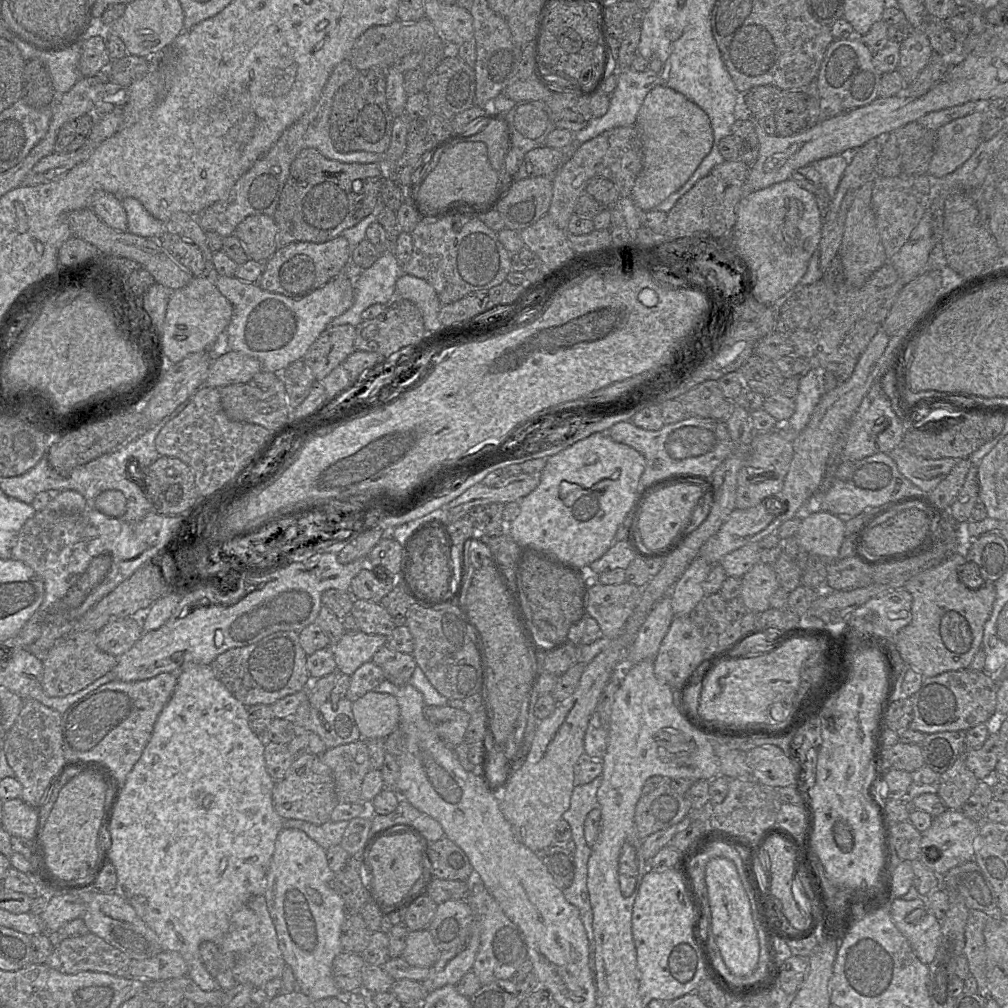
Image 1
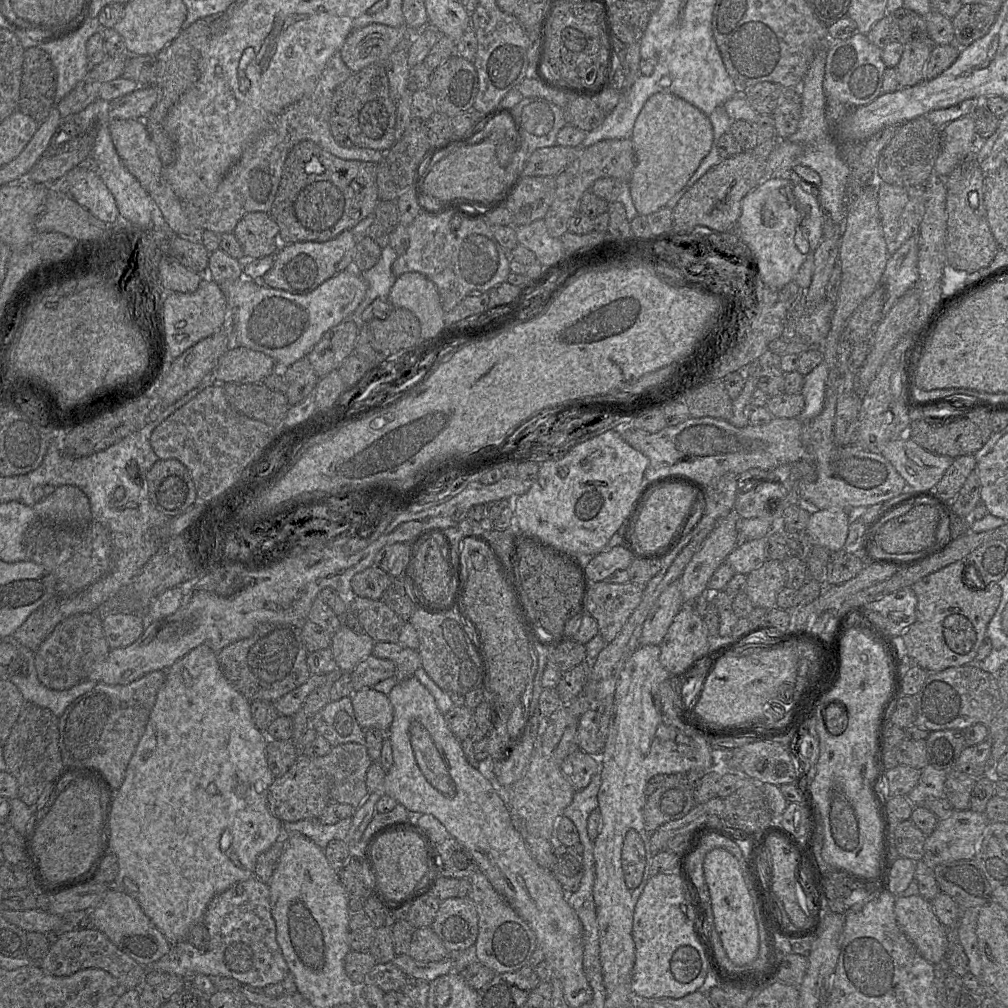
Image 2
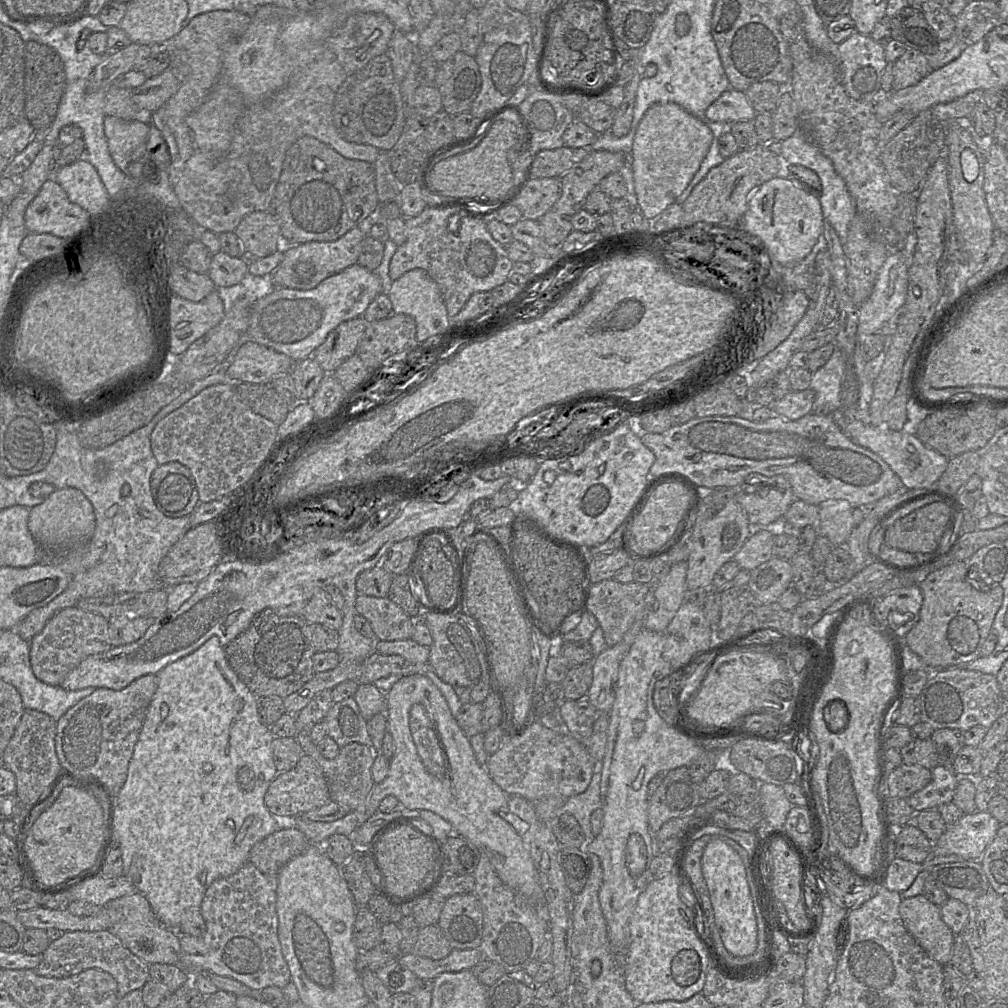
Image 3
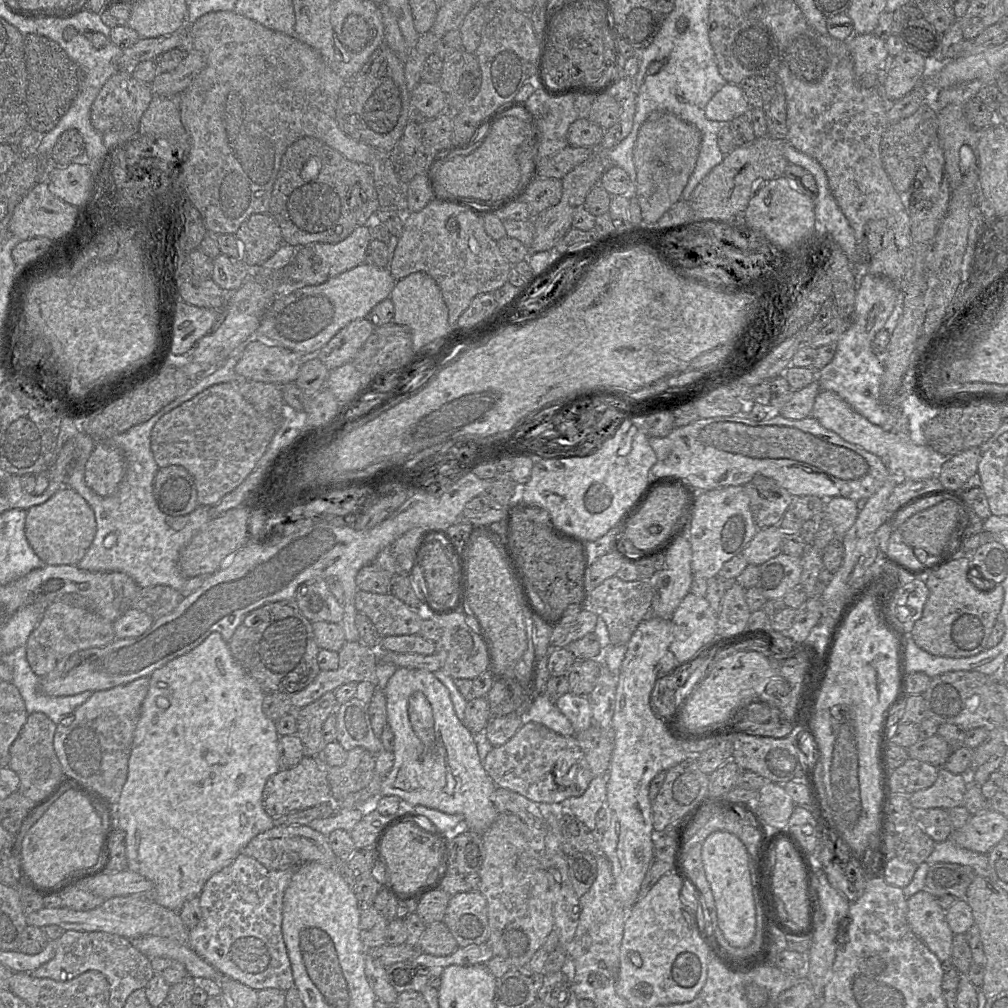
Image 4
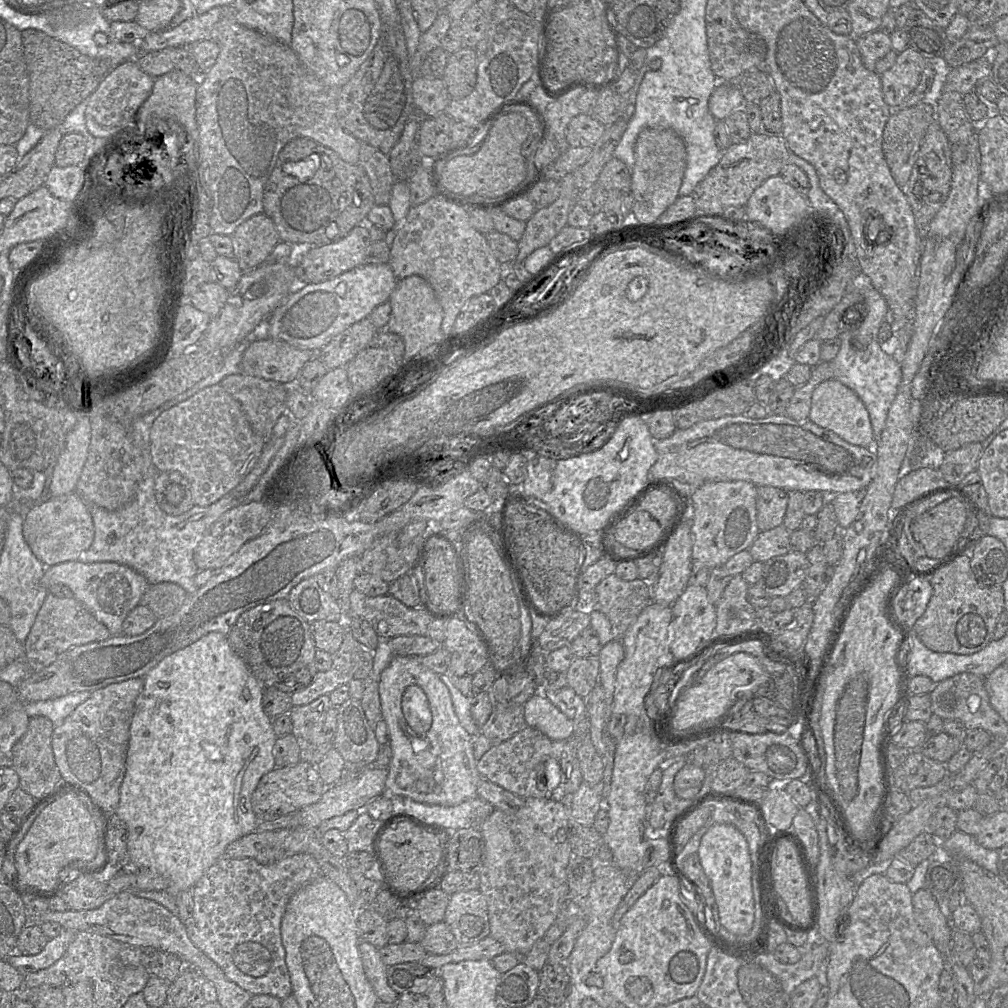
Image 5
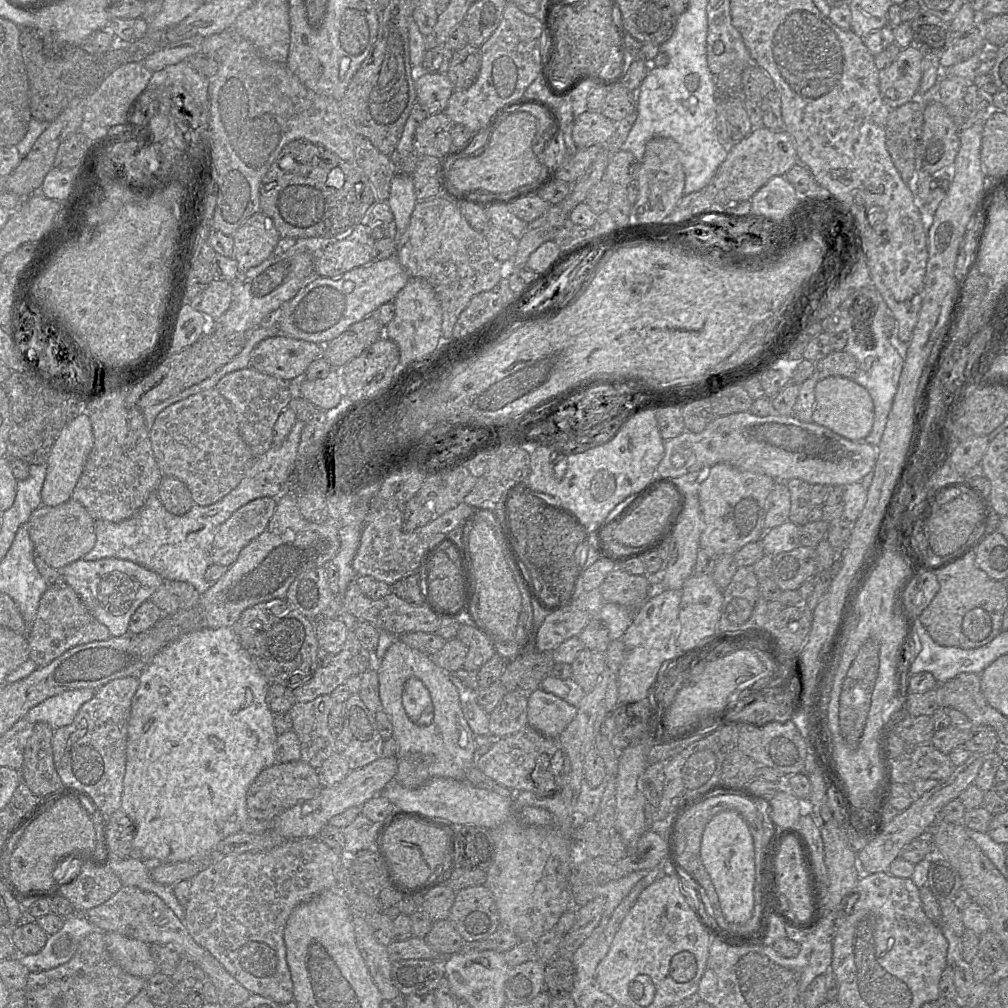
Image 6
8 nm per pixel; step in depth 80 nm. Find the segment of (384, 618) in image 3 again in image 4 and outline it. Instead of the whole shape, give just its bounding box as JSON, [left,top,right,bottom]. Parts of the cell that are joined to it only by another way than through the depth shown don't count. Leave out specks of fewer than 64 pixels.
[355,590,424,637]

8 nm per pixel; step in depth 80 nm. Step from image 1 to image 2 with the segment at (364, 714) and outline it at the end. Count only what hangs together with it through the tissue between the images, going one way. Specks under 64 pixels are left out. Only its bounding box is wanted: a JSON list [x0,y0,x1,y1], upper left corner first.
[351,687,394,732]

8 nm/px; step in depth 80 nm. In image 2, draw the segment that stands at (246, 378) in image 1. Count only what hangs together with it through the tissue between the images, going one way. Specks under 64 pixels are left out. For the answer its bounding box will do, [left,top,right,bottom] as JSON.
[212,346,277,384]

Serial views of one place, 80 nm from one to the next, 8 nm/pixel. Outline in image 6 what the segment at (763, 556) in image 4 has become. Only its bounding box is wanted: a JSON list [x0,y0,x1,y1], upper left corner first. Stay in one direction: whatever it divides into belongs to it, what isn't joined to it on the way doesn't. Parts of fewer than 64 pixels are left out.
[760,521,801,556]

